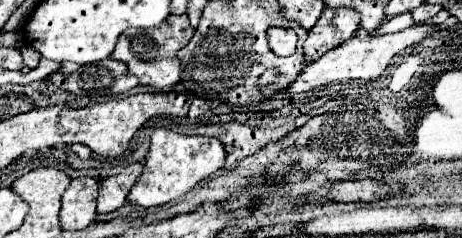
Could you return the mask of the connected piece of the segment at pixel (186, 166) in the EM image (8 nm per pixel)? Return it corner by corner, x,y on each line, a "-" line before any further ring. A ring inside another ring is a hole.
155,128
151,134
151,146
149,146
149,154
147,154
147,160
143,166
143,174
133,184
131,192
127,194
127,200
135,202
143,208
167,204
175,198
185,196
201,180
205,180
213,172
221,170
223,164
225,164
225,150
217,138
183,136
169,128

